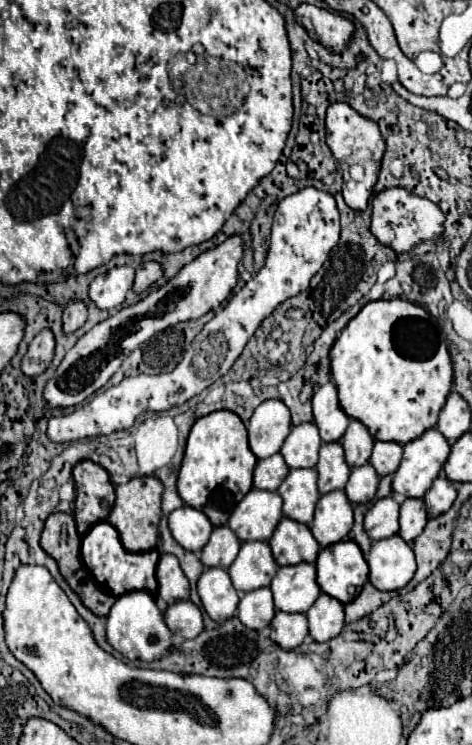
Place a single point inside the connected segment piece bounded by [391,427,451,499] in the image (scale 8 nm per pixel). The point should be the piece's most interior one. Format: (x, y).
(422, 461)

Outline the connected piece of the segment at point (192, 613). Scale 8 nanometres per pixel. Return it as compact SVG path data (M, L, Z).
M177 601L163 609L163 621L173 631L173 635L191 639L203 631L203 617L199 607L191 601Z

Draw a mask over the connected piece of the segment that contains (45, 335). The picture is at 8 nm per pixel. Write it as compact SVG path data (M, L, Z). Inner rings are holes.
M43 329L31 343L27 349L27 355L21 361L21 371L29 377L43 373L55 353L55 337L49 329Z

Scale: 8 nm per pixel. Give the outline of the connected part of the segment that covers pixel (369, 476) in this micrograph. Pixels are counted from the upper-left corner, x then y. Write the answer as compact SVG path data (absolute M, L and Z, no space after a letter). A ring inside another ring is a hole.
M363 465L363 467L355 467L349 475L349 481L345 485L345 493L347 499L355 505L359 503L369 503L375 497L379 485L379 477L375 473L375 469L371 465Z

